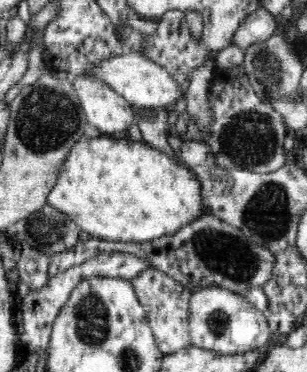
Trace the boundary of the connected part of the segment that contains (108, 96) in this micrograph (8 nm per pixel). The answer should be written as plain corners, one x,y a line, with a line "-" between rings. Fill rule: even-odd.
74,75
71,83
81,97
83,112
91,126
105,135
125,136
135,122
133,105
128,100
94,76

